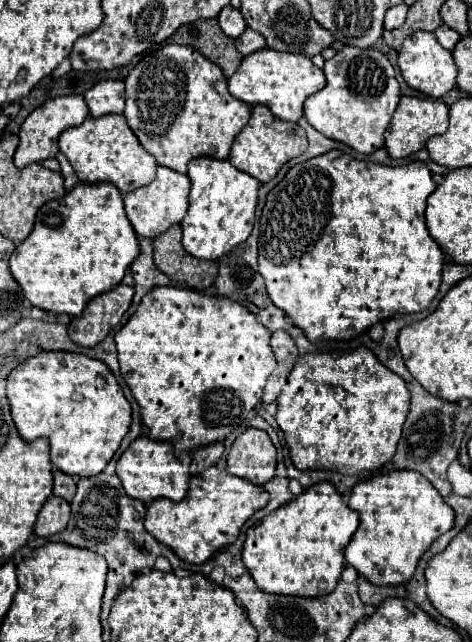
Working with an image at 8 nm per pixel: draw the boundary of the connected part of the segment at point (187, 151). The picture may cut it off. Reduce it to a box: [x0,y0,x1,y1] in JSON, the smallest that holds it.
[125,45,251,173]

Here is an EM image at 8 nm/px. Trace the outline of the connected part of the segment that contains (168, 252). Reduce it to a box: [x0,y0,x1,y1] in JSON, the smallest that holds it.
[153,225,217,291]

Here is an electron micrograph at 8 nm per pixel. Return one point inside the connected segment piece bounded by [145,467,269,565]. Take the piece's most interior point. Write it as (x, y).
(217, 505)

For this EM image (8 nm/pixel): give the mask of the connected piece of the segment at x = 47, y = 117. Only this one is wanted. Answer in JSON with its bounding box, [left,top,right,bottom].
[15,95,89,169]

